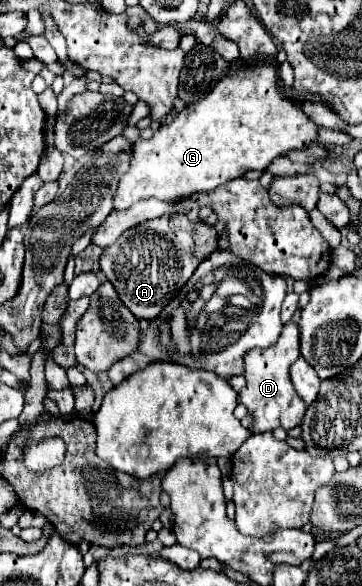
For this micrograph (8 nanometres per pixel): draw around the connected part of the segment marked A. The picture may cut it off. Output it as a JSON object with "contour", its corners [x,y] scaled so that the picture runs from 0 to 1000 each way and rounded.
{"contour":[[[511,363],[472,370],[412,374],[367,391],[351,391],[307,422],[279,432],[279,462],[329,500],[340,520],[373,534],[378,544],[428,544],[445,527],[483,507],[522,480],[533,462],[599,422],[605,398],[588,384],[561,377],[522,377]]]}

